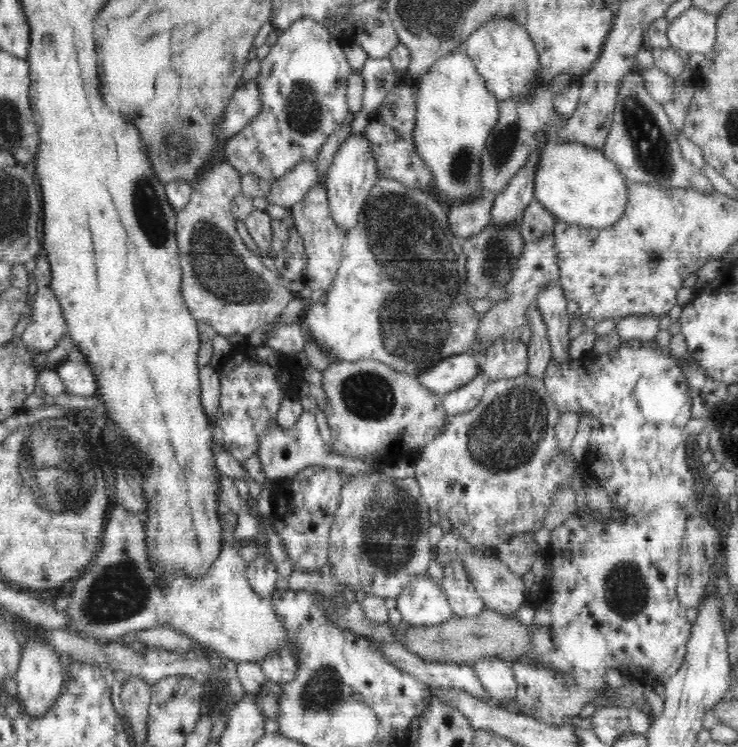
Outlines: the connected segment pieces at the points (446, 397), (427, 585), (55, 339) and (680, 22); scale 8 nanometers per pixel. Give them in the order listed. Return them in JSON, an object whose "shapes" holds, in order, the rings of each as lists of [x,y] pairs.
{"shapes":[[[[478,371],[469,383],[459,386],[453,391],[448,391],[441,395],[442,405],[446,409],[447,415],[465,413],[472,410],[482,398],[486,386],[491,381],[483,371]]],[[[427,573],[411,578],[395,599],[396,609],[410,625],[432,626],[453,618],[446,593]]],[[[48,260],[36,261],[33,272],[36,279],[36,295],[32,304],[30,322],[27,324],[21,340],[31,352],[50,352],[65,336],[67,326],[64,315],[54,291],[50,288],[51,266]]],[[[693,6],[670,21],[667,35],[672,49],[682,54],[706,55],[716,45],[717,16]]]]}

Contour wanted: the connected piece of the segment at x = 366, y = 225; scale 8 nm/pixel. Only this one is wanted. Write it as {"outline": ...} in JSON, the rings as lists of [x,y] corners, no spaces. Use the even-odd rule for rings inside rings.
{"outline":[[[378,178],[367,196],[356,226],[347,230],[336,278],[325,294],[309,305],[301,317],[311,338],[331,361],[372,359],[414,377],[435,362],[459,358],[475,344],[480,325],[480,315],[475,307],[470,306],[466,296],[467,258],[459,239],[450,230],[446,210],[429,192],[410,189],[397,180]],[[386,326],[392,328],[392,338],[386,336]]]}

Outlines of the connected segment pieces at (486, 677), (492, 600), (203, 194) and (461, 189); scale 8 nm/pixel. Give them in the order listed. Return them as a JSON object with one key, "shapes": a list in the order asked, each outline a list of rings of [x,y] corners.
{"shapes":[[[[488,657],[477,660],[473,665],[478,679],[488,691],[490,703],[505,708],[506,703],[516,701],[518,683],[509,661]]],[[[468,554],[464,569],[486,608],[510,616],[526,604],[528,589],[522,575],[510,571],[500,559]]],[[[220,154],[220,158],[216,159],[211,167],[208,167],[200,176],[199,179],[193,185],[192,196],[188,201],[188,204],[181,208],[177,212],[177,232],[176,238],[178,239],[178,251],[180,251],[180,256],[182,256],[182,260],[180,260],[181,264],[181,295],[186,303],[186,306],[190,309],[192,316],[197,322],[205,322],[208,323],[212,328],[216,329],[216,332],[219,334],[229,337],[232,334],[240,334],[243,336],[248,336],[254,329],[261,327],[262,325],[266,325],[267,323],[275,322],[280,315],[284,314],[284,308],[289,302],[297,295],[290,290],[290,288],[284,285],[284,282],[273,270],[270,268],[266,268],[266,266],[262,263],[262,259],[259,255],[256,255],[252,251],[244,245],[242,238],[238,235],[235,227],[235,218],[234,213],[232,212],[232,199],[241,192],[241,184],[240,184],[241,172],[238,172],[228,161],[226,158]]],[[[456,49],[432,64],[417,80],[414,91],[416,101],[416,122],[414,122],[414,144],[417,153],[424,164],[430,169],[434,182],[440,192],[450,198],[473,199],[485,195],[482,190],[482,175],[480,164],[482,150],[496,127],[499,118],[499,102],[486,89],[486,82],[476,71],[474,62],[462,49]]]]}

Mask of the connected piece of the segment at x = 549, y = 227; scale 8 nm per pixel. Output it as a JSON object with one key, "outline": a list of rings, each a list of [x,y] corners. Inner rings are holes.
{"outline":[[[533,198],[520,220],[520,231],[524,242],[534,242],[551,234],[556,221],[554,215],[540,201]]]}

